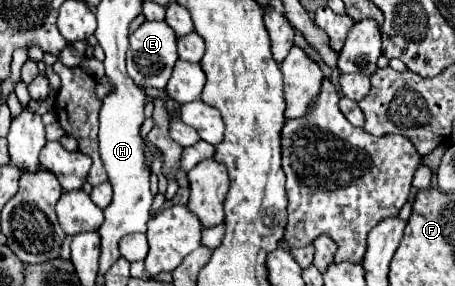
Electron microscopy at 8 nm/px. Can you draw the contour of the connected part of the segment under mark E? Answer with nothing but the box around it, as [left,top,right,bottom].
[126,21,178,89]

